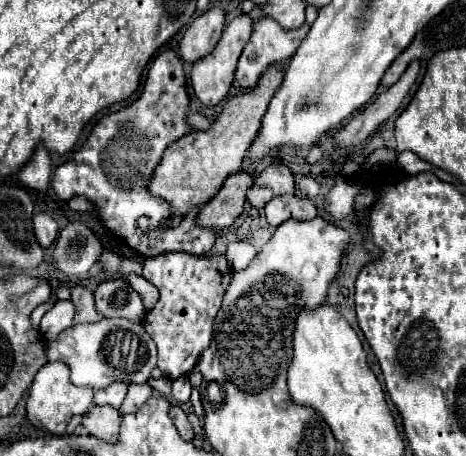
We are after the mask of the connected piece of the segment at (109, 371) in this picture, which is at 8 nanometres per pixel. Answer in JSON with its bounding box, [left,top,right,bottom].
[45,320,157,388]

